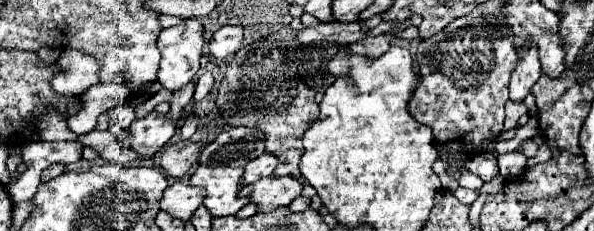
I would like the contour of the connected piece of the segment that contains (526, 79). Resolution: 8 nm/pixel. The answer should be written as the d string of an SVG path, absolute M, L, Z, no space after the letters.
M525 43L525 47L521 49L519 63L511 73L509 99L523 101L539 77L541 77L541 63L539 63L537 47L533 43Z

